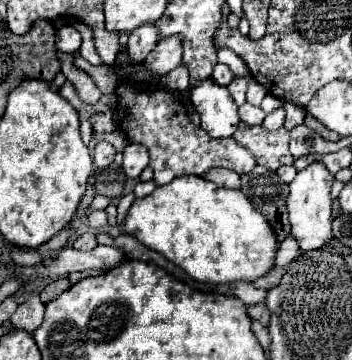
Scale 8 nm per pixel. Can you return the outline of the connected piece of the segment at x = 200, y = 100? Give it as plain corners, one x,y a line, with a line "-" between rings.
206,79
190,89
192,103
200,115
200,127
214,139
232,137
240,125
238,107
234,105
226,87

